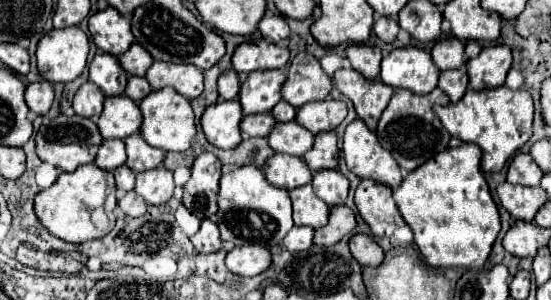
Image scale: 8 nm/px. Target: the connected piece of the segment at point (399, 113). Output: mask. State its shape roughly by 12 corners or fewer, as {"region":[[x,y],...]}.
{"region":[[395,89],[377,127],[405,173],[445,151],[441,89]]}

